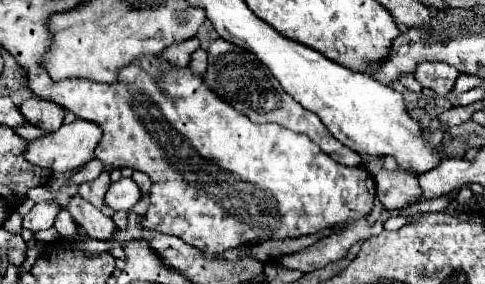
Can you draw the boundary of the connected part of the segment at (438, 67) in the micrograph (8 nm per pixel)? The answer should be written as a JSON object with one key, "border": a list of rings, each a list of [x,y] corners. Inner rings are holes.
{"border":[[[422,62],[422,64],[418,64],[414,78],[422,86],[434,90],[438,96],[446,96],[454,88],[458,70],[454,66],[442,64],[442,62]]]}

